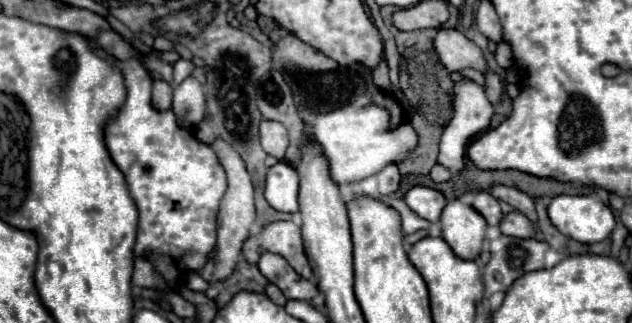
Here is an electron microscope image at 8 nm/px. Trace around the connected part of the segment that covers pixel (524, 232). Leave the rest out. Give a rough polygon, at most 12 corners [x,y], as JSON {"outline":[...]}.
{"outline":[[520,212],[506,214],[498,228],[506,236],[534,236],[530,220]]}

